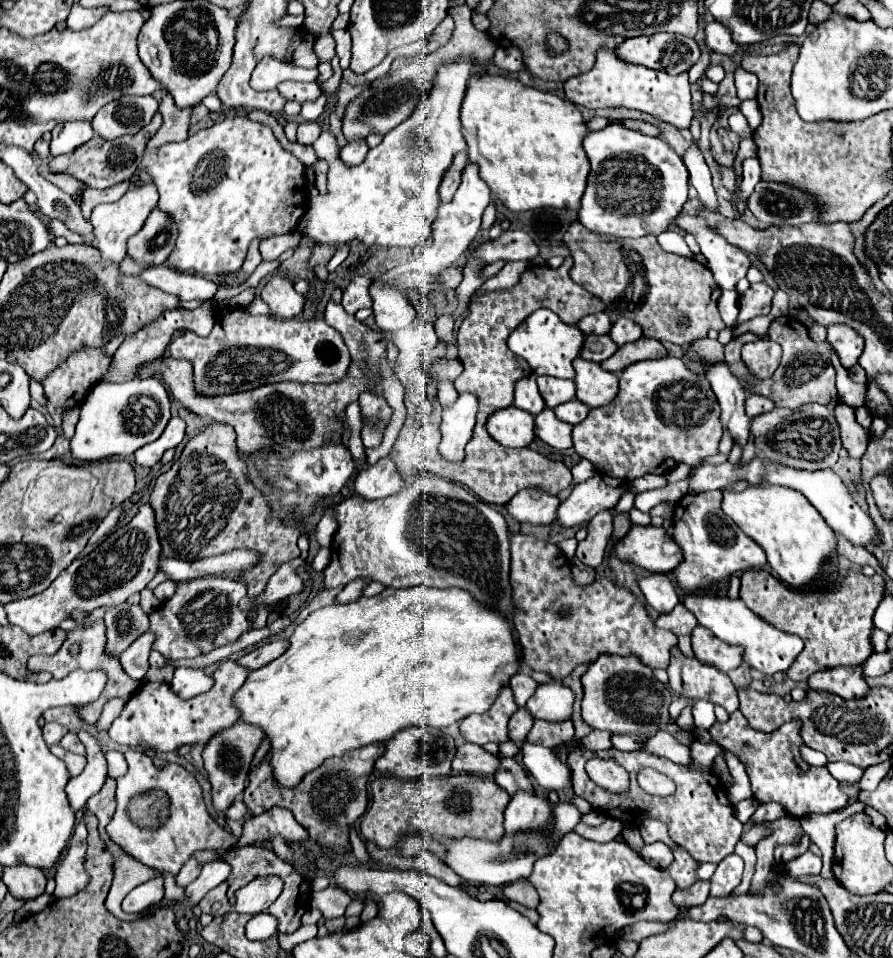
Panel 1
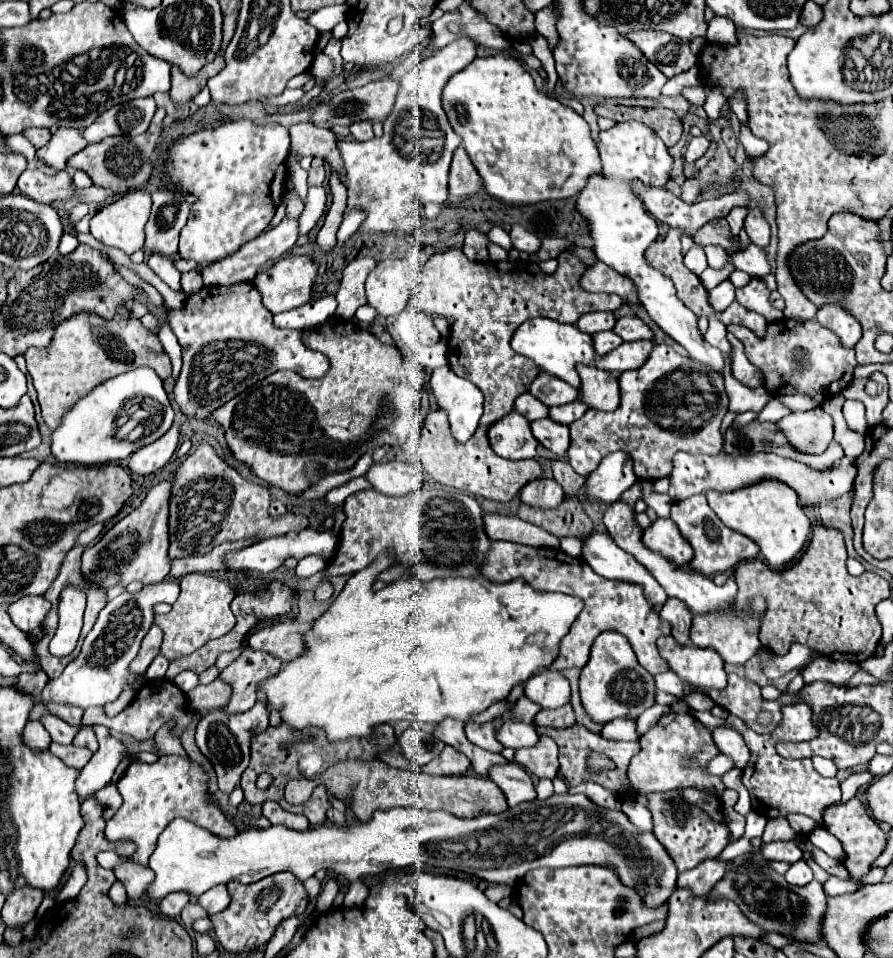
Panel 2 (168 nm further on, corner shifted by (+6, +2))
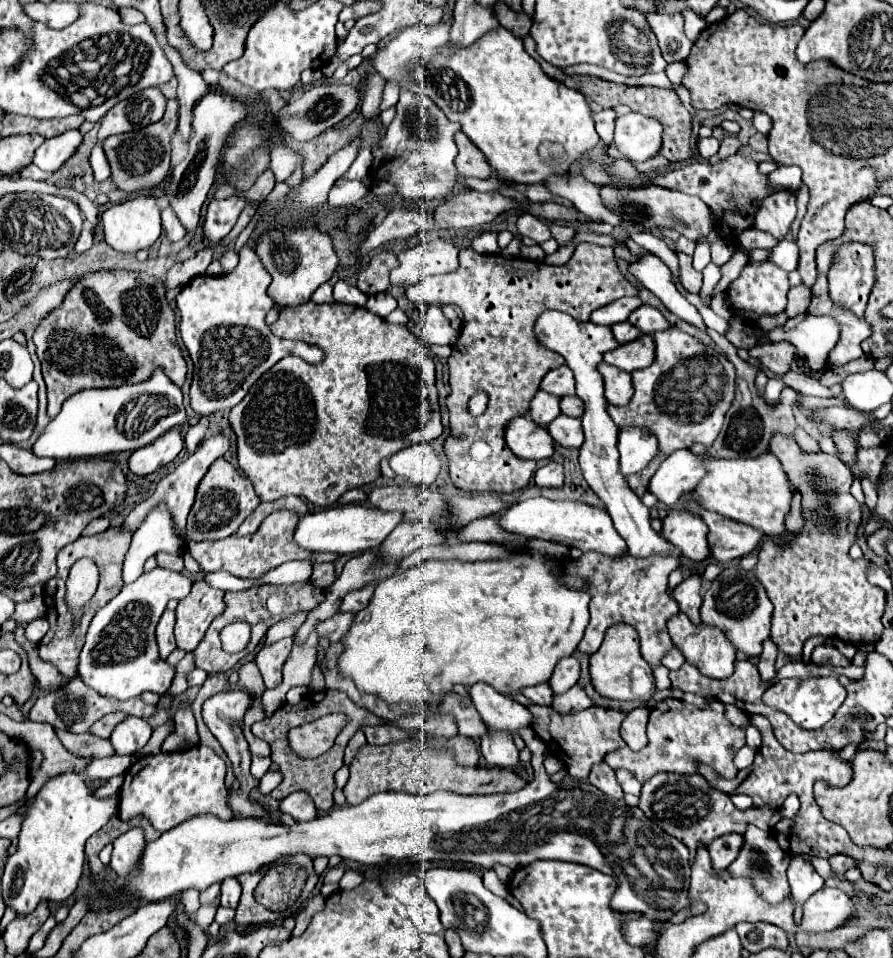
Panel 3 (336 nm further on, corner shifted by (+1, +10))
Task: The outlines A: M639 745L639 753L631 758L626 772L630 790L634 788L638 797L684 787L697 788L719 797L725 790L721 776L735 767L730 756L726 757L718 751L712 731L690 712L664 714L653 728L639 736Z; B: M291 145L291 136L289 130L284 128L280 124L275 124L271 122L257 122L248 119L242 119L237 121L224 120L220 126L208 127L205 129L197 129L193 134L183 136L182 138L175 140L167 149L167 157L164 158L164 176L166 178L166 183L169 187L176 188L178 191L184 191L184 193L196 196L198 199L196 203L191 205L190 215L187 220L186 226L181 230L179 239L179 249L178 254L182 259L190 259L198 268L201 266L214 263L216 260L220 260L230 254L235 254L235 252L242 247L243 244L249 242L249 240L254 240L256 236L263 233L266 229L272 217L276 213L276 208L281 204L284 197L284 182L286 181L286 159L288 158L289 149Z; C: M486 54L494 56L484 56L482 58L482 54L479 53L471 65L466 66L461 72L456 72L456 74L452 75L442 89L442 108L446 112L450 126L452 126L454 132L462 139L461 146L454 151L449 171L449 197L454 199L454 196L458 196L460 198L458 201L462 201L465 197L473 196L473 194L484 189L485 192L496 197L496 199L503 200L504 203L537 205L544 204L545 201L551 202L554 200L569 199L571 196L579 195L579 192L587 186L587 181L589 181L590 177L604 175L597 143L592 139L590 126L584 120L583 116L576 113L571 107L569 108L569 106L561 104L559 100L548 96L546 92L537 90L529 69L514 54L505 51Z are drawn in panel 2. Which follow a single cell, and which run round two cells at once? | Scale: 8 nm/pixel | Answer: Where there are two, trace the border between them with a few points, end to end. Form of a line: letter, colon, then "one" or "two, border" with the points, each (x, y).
A: two, border (721, 753), (718, 753), (706, 765), (706, 770), (709, 773), (720, 776)
B: one
C: two, border (461, 144), (474, 169), (481, 177), (483, 188)

